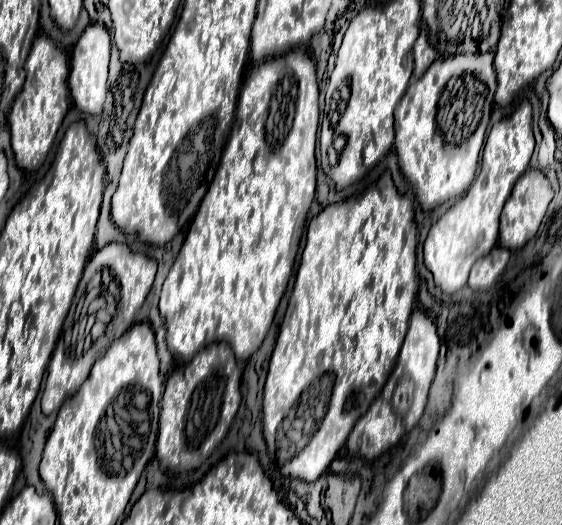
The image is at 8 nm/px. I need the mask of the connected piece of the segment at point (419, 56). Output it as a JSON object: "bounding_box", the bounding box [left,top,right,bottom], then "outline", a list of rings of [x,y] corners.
{"bounding_box":[413,28,437,78],"outline":[[[421,28],[419,38],[417,38],[415,46],[413,46],[413,60],[415,60],[413,76],[415,76],[415,78],[421,78],[421,76],[425,74],[425,70],[433,64],[435,56],[437,56],[437,50],[429,44],[429,40],[427,40],[427,30]]]}

